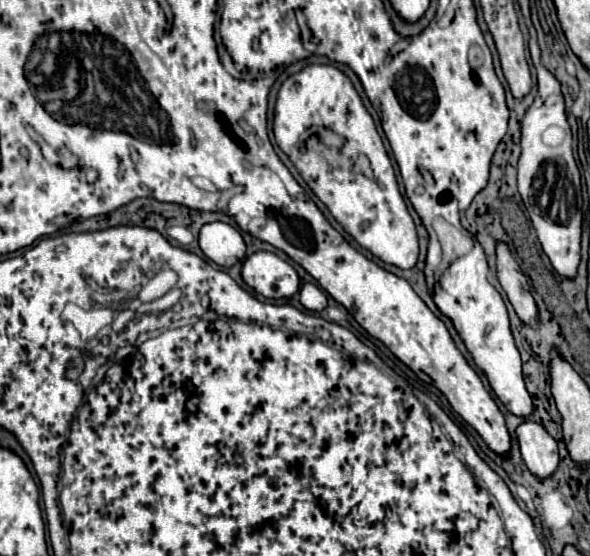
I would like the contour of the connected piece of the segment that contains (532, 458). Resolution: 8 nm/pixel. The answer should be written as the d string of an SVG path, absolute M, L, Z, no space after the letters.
M523 422L517 428L517 440L523 462L527 464L533 476L545 480L557 470L559 466L557 442L547 434L547 430L541 424Z

